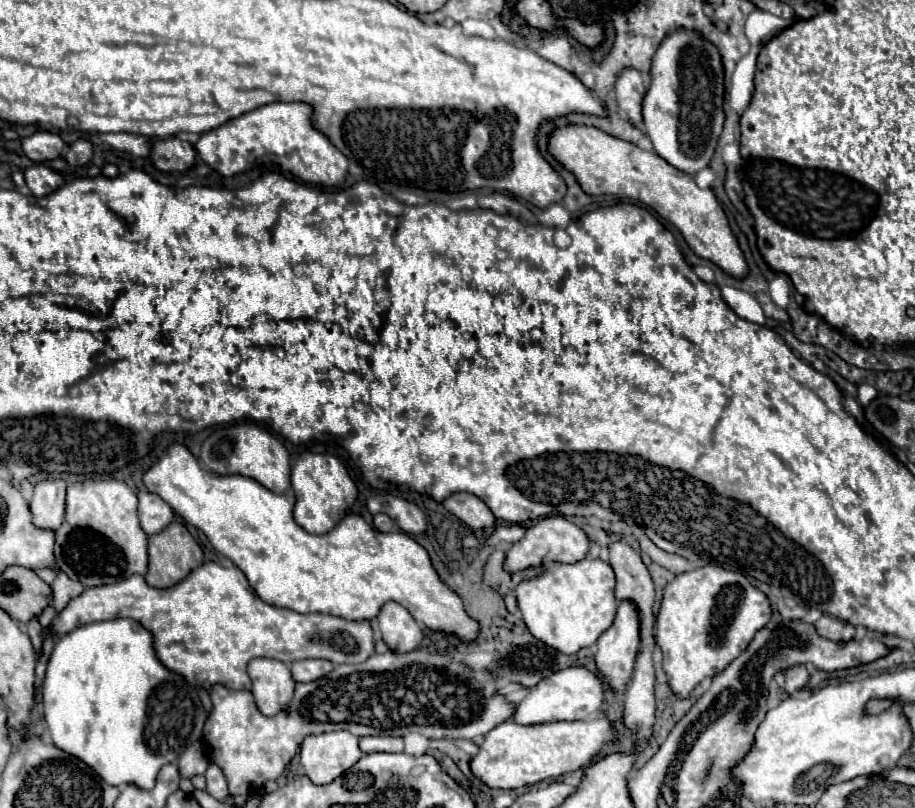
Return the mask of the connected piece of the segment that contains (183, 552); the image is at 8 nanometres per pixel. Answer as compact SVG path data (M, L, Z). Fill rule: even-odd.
M173 521L161 533L149 537L149 571L145 575L145 581L151 587L167 589L167 587L173 587L175 583L181 583L201 563L203 563L203 551L199 543L191 537L191 533L183 523Z

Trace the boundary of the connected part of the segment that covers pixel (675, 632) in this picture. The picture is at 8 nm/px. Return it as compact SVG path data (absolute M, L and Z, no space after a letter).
M705 565L693 571L681 573L671 583L667 583L661 609L657 615L655 641L663 651L663 669L675 697L687 699L699 681L721 673L733 659L737 659L747 649L755 633L763 629L769 619L771 619L769 599L759 589L755 589L749 583L749 579L743 577L741 573L725 571L717 565Z

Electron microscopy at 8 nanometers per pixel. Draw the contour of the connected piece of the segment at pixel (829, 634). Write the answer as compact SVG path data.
M823 615L817 623L815 623L815 629L821 637L825 639L831 639L831 641L851 641L853 639L853 625L841 621L841 619L835 619L835 617L829 617L829 615Z

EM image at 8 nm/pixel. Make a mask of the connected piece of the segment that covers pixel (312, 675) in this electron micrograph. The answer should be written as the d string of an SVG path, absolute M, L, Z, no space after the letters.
M305 659L305 661L295 661L291 665L291 675L293 675L295 681L309 683L309 681L321 679L323 675L331 673L331 669L333 669L331 661L325 661L325 659Z

